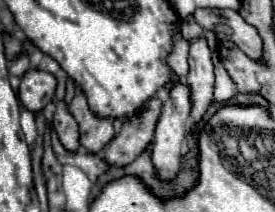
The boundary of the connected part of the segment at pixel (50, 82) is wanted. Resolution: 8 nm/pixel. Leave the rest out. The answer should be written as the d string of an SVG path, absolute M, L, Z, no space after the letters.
M28 70L22 76L18 98L30 112L40 112L48 102L52 102L56 90L56 78L42 70Z

